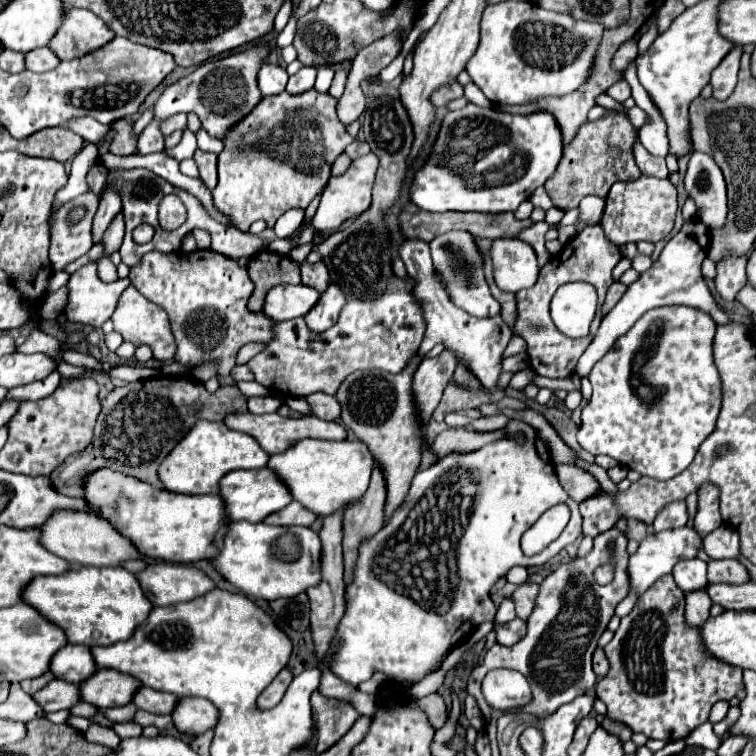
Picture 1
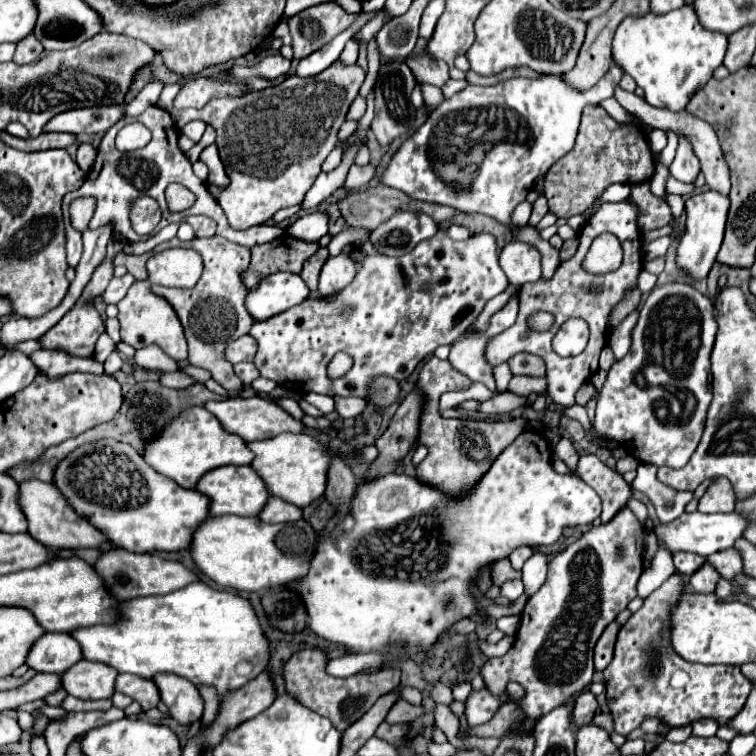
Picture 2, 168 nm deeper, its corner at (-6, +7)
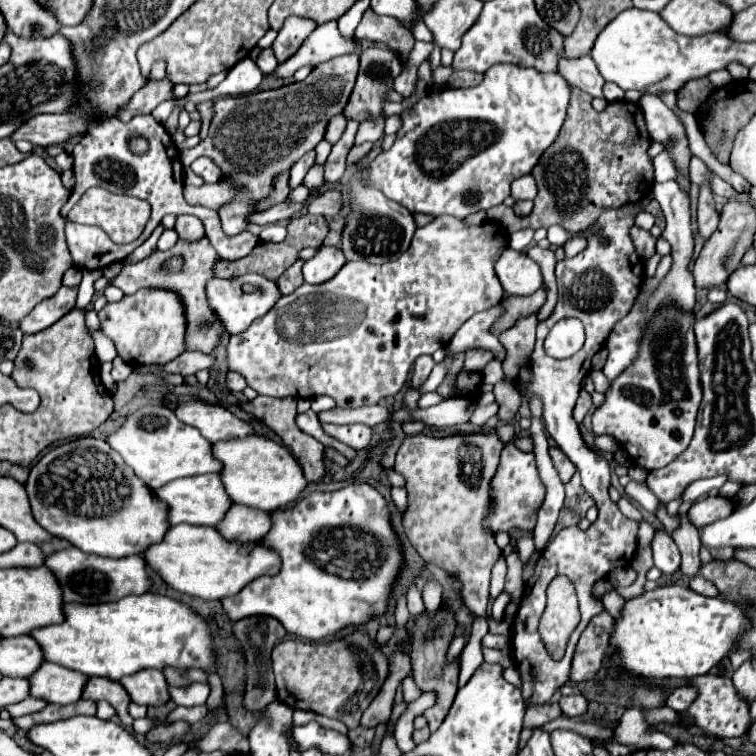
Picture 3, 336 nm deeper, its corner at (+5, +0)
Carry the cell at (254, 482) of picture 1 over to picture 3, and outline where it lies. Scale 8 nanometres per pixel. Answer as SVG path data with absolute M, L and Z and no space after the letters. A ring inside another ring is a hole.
M201 474L191 478L179 478L171 484L165 484L165 488L155 490L155 494L169 504L169 524L195 524L195 526L217 526L229 508L233 506L233 500L229 498L219 474Z

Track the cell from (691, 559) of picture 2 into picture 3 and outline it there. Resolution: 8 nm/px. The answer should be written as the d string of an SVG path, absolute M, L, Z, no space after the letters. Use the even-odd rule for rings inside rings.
M657 530L651 542L653 548L653 562L663 574L675 574L681 568L681 554L673 538L665 530Z

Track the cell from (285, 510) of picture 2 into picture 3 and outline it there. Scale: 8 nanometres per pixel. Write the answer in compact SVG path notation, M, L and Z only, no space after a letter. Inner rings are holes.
M233 504L227 512L225 520L217 526L217 530L229 540L261 540L271 530L271 514L259 508L249 508L243 504Z

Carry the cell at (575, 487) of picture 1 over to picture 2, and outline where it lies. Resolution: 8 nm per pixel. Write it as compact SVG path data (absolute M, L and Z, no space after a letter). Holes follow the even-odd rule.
M562 437L562 441L556 445L556 455L570 467L570 469L574 469L576 465L578 465L578 451L574 449L574 445L572 445L572 441L570 439L566 439L566 437Z

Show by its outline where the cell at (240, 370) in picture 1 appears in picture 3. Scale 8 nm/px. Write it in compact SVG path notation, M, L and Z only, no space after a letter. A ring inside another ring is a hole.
M227 372L227 380L225 380L225 384L227 384L227 388L229 388L233 394L239 394L239 392L247 386L245 378L243 378L239 372Z

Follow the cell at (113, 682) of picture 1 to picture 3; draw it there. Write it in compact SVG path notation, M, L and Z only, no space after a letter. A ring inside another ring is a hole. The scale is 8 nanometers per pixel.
M47 662L29 678L31 696L41 698L51 704L73 704L81 700L83 688L87 684L87 676L81 672L73 672L65 666Z

